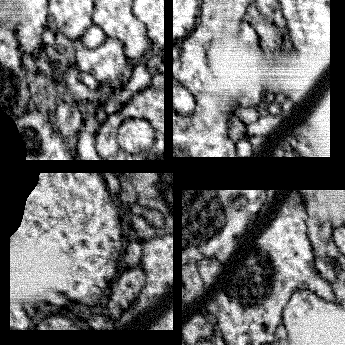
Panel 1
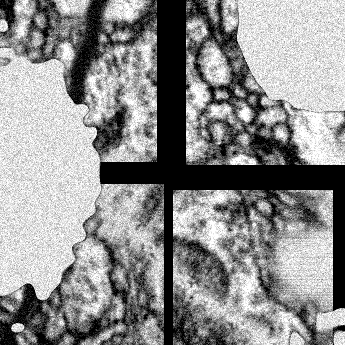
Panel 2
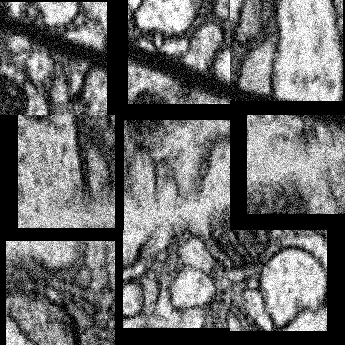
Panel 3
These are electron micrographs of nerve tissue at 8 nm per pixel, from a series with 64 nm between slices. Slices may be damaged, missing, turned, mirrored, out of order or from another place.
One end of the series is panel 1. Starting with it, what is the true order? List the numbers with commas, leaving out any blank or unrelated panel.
1, 2, 3

